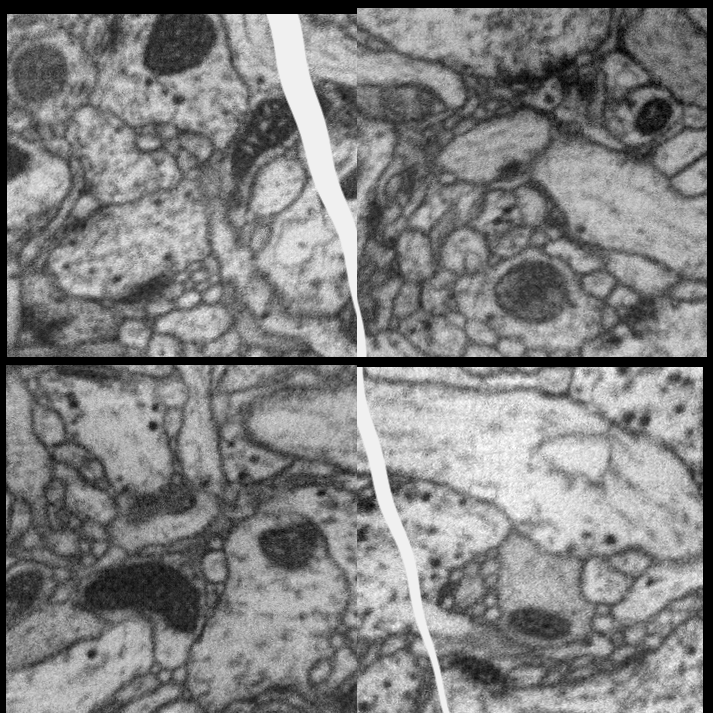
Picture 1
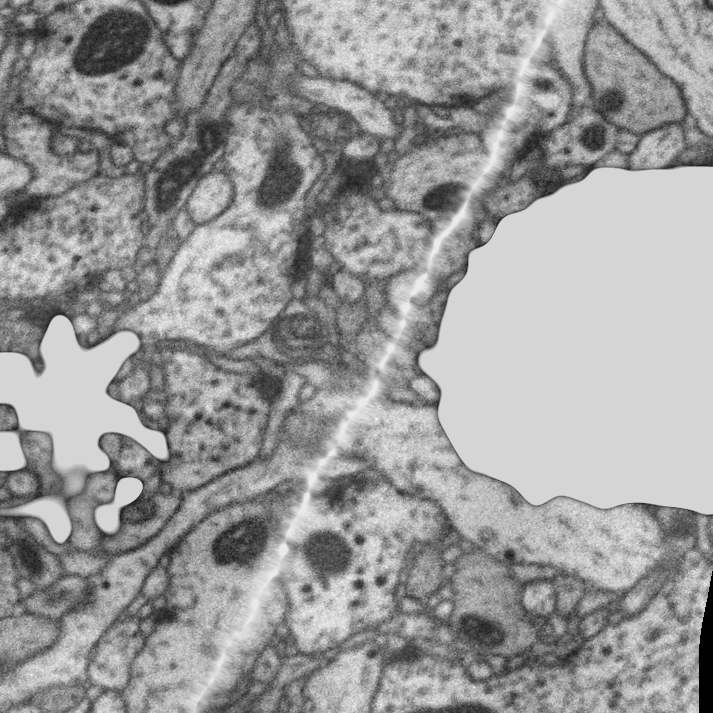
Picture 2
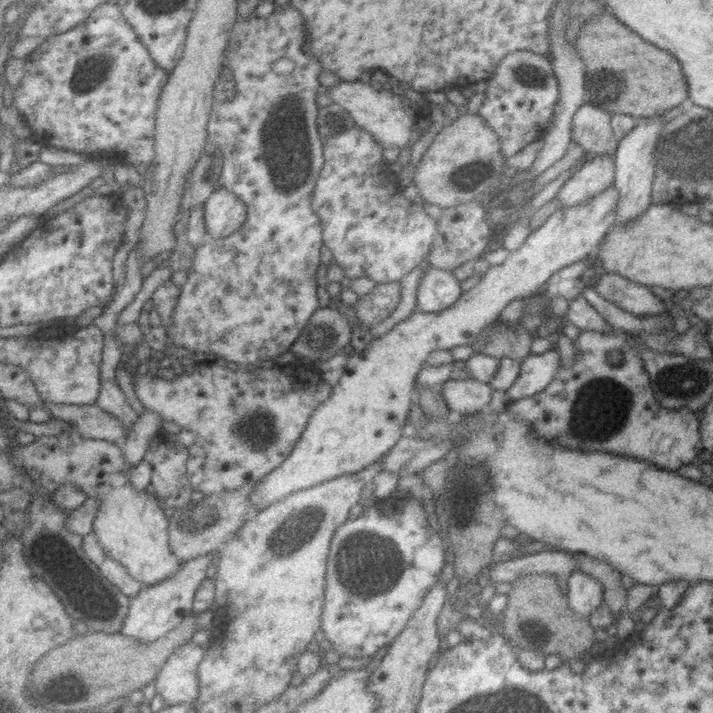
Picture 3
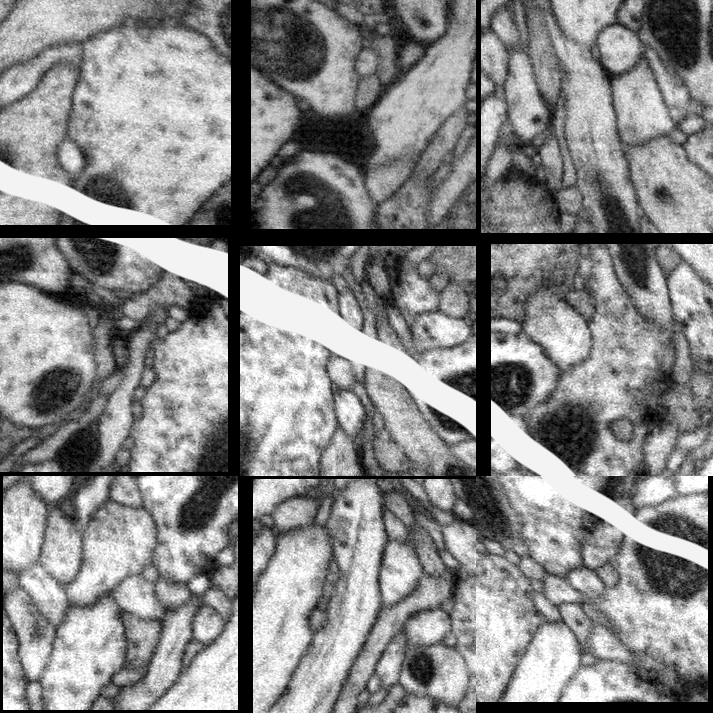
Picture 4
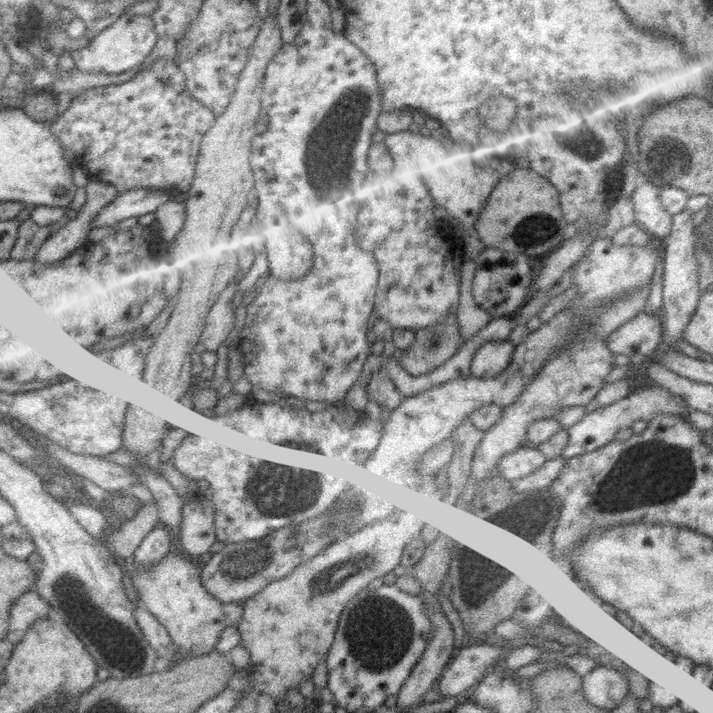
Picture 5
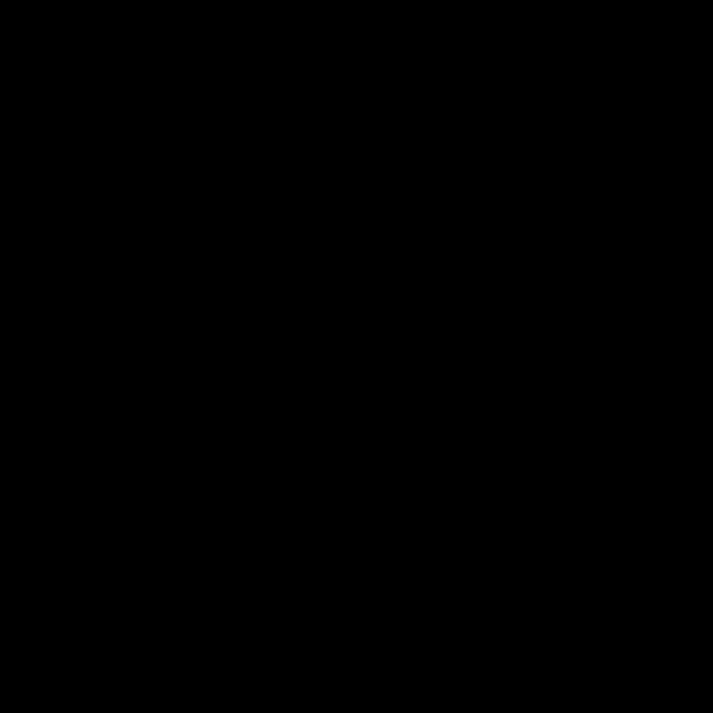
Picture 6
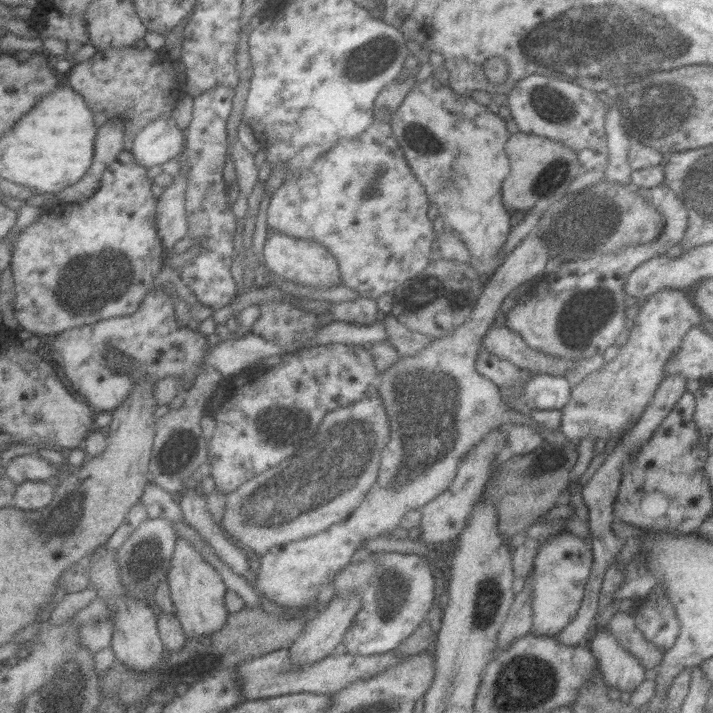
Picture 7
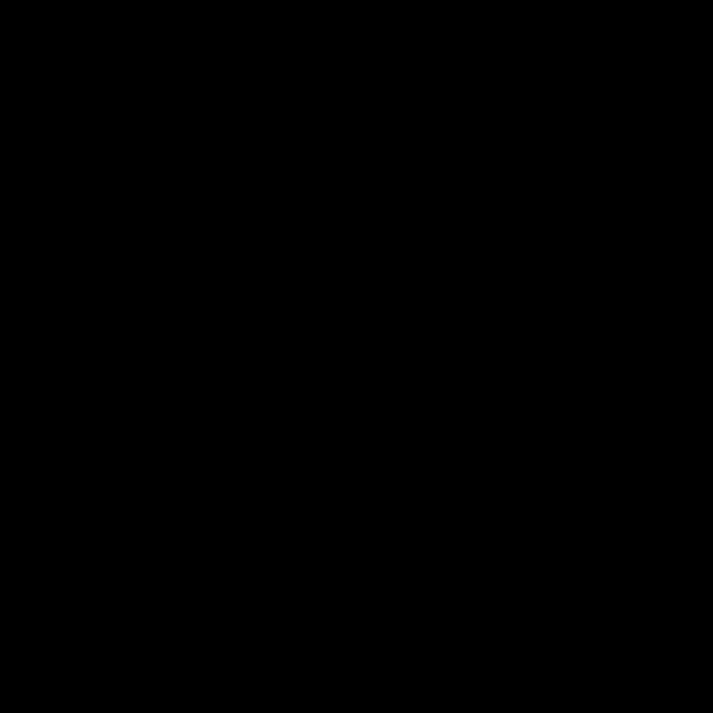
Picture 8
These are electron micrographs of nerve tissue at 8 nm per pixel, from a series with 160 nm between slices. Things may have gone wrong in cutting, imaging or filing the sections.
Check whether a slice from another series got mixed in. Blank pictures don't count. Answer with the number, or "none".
4

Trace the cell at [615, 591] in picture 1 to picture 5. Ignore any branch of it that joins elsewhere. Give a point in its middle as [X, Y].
[605, 686]

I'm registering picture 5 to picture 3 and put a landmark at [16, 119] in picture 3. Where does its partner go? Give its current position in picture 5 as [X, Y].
[59, 155]

